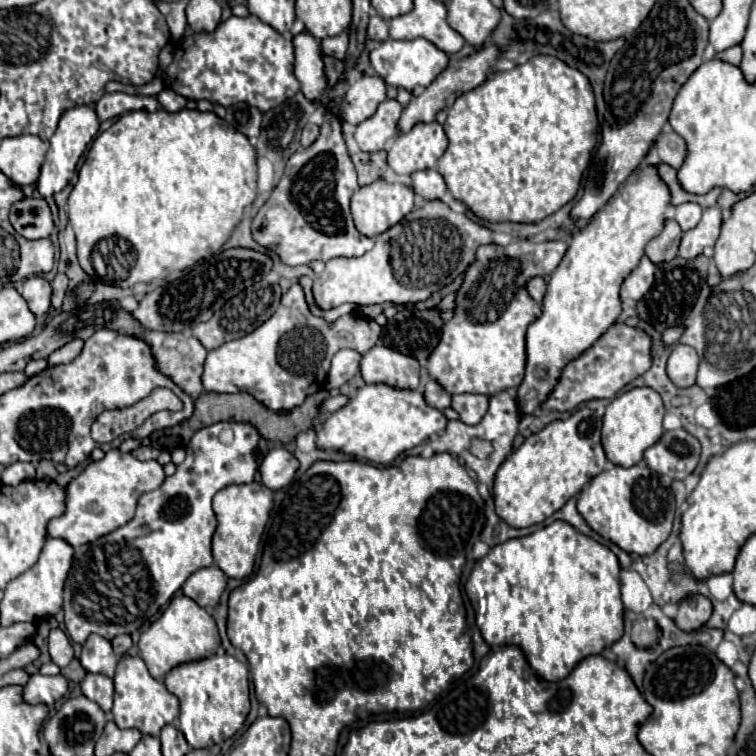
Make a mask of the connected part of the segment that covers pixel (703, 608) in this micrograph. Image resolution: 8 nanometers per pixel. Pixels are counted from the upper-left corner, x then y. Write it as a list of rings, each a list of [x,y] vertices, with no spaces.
[[[698,594],[698,596],[682,602],[682,606],[678,606],[678,614],[676,614],[674,622],[684,632],[694,632],[694,630],[700,630],[708,622],[710,616],[712,616],[710,600],[706,596]]]

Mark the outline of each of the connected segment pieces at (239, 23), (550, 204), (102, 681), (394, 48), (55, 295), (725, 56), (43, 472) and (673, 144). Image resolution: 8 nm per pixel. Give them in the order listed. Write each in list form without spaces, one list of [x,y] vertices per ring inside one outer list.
[[[230,16],[210,34],[182,38],[174,50],[174,62],[166,68],[166,80],[176,94],[188,100],[208,100],[226,108],[234,102],[246,102],[264,114],[298,92],[292,64],[292,40],[264,24],[258,16]]]
[[[534,56],[530,58],[526,64],[520,64],[516,68],[512,68],[510,72],[498,72],[492,74],[482,86],[462,94],[450,108],[448,108],[448,118],[444,122],[444,132],[450,140],[448,150],[444,152],[444,156],[438,160],[438,172],[442,174],[448,190],[452,192],[452,196],[456,200],[460,200],[462,204],[466,204],[478,218],[488,220],[488,222],[540,222],[546,216],[554,214],[556,210],[560,210],[566,202],[570,202],[578,188],[580,188],[580,180],[582,180],[584,172],[590,165],[594,144],[596,144],[596,130],[598,130],[598,120],[596,120],[596,106],[594,106],[594,94],[592,94],[592,86],[588,82],[588,78],[566,66],[562,60],[558,58],[550,58],[550,56]]]
[[[86,674],[86,678],[82,680],[82,694],[90,700],[94,700],[98,706],[102,706],[102,710],[106,710],[106,714],[110,714],[112,710],[112,700],[114,700],[114,682],[112,678],[104,676],[104,674]]]
[[[424,38],[416,40],[384,40],[370,52],[370,66],[376,76],[380,76],[386,84],[414,90],[414,86],[430,86],[436,76],[448,66],[448,56],[438,50],[432,42]]]
[[[56,274],[54,282],[52,282],[52,308],[60,310],[64,294],[66,294],[66,288],[68,288],[68,278],[64,274]]]
[[[732,46],[730,50],[726,50],[722,54],[716,54],[716,60],[726,62],[726,64],[734,64],[734,66],[738,66],[740,58],[742,58],[742,48],[740,46]]]
[[[42,460],[40,466],[38,466],[38,478],[40,480],[54,480],[56,476],[58,476],[56,466],[50,460]]]
[[[666,124],[656,140],[656,152],[664,164],[678,170],[686,158],[686,142]]]

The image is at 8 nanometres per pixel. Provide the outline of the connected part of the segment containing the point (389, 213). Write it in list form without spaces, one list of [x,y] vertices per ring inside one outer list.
[[[376,180],[376,182],[368,184],[368,186],[358,188],[354,192],[354,196],[352,196],[352,218],[354,218],[354,224],[356,224],[360,234],[370,236],[370,238],[374,238],[374,236],[386,232],[388,228],[392,228],[394,224],[398,224],[412,208],[414,208],[414,192],[404,182],[388,184],[384,180]]]

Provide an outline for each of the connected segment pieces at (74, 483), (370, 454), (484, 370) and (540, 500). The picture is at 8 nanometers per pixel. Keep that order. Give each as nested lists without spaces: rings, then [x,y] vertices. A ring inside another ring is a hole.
[[[108,450],[102,460],[92,462],[82,474],[70,480],[66,486],[66,510],[62,516],[48,522],[48,536],[62,538],[74,548],[94,542],[100,536],[124,526],[134,516],[138,498],[146,490],[158,488],[164,478],[164,470],[156,460],[142,462],[132,454]]]
[[[366,384],[364,388],[360,388],[356,392],[356,396],[338,412],[330,414],[324,424],[320,428],[316,428],[316,436],[318,436],[318,448],[332,448],[344,454],[354,454],[360,458],[366,458],[370,462],[376,464],[390,464],[398,454],[422,444],[424,440],[428,440],[434,434],[440,434],[446,428],[448,420],[444,416],[442,410],[430,406],[424,400],[424,394],[420,390],[400,390],[388,384]]]
[[[520,240],[508,246],[480,246],[474,266],[466,268],[464,284],[456,296],[456,314],[450,322],[442,326],[442,338],[434,352],[428,358],[428,372],[434,380],[438,380],[450,394],[478,392],[486,396],[494,396],[502,390],[516,388],[524,378],[526,366],[526,328],[541,315],[541,305],[528,294],[526,282],[534,276],[540,276],[542,270],[554,270],[568,250],[568,242],[564,240],[546,240],[546,242],[530,242]],[[492,310],[500,310],[498,318],[492,322]]]
[[[580,408],[566,420],[550,422],[542,432],[530,436],[516,452],[500,466],[494,482],[496,514],[514,528],[528,528],[544,522],[560,510],[576,492],[580,492],[594,474],[600,474],[606,464],[606,454],[600,442],[602,418]]]

